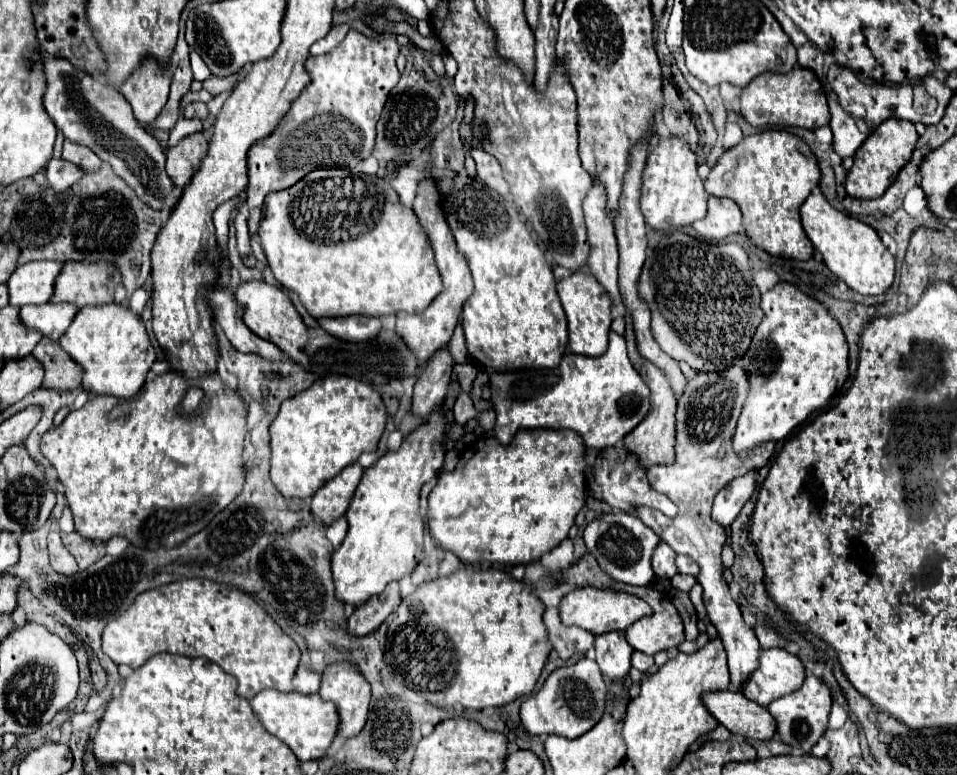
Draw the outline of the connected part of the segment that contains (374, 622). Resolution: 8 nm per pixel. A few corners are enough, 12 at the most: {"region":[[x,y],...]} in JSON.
{"region":[[399,585],[353,611],[347,633],[365,637],[397,609]]}

